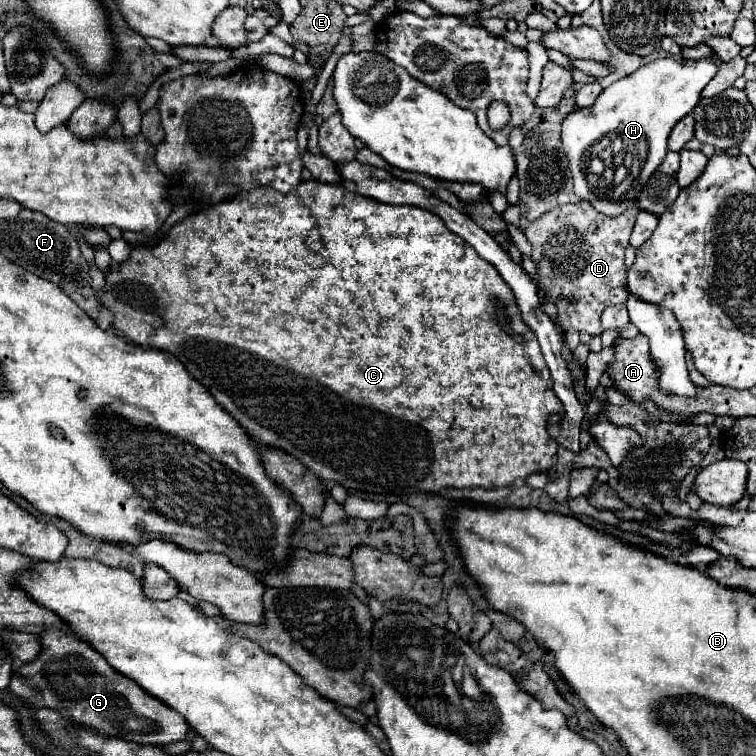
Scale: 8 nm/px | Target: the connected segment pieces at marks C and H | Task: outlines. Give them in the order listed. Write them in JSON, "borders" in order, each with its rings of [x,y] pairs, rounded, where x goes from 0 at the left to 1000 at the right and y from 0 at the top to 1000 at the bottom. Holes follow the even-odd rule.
{"borders":[[[[415,237],[399,239],[384,255],[368,255],[357,247],[320,253],[310,263],[235,292],[209,324],[198,329],[175,327],[172,340],[140,361],[140,380],[132,398],[135,406],[148,411],[151,435],[161,438],[175,454],[228,467],[280,520],[286,533],[317,557],[339,586],[384,599],[431,639],[439,636],[468,649],[537,657],[542,649],[579,652],[585,647],[611,644],[672,644],[683,634],[696,634],[709,623],[725,623],[735,612],[735,583],[728,581],[722,557],[730,548],[746,549],[746,541],[733,522],[728,491],[709,443],[693,427],[680,388],[664,372],[661,361],[632,340],[616,319],[603,313],[582,287],[563,276],[511,271]],[[661,398],[673,418],[671,426],[656,409]],[[667,430],[681,439],[681,446],[669,443]]],[[[889,75],[868,78],[857,86],[849,86],[839,97],[825,104],[812,107],[799,123],[788,131],[788,136],[778,144],[762,144],[743,163],[743,189],[749,197],[749,208],[754,213],[754,226],[759,234],[759,255],[786,271],[794,282],[815,287],[825,282],[833,269],[841,269],[841,261],[849,245],[860,237],[868,221],[881,208],[881,187],[889,168],[907,155],[926,134],[929,118],[939,110],[939,104],[950,97],[950,75],[934,78],[905,78],[894,81]]]]}

